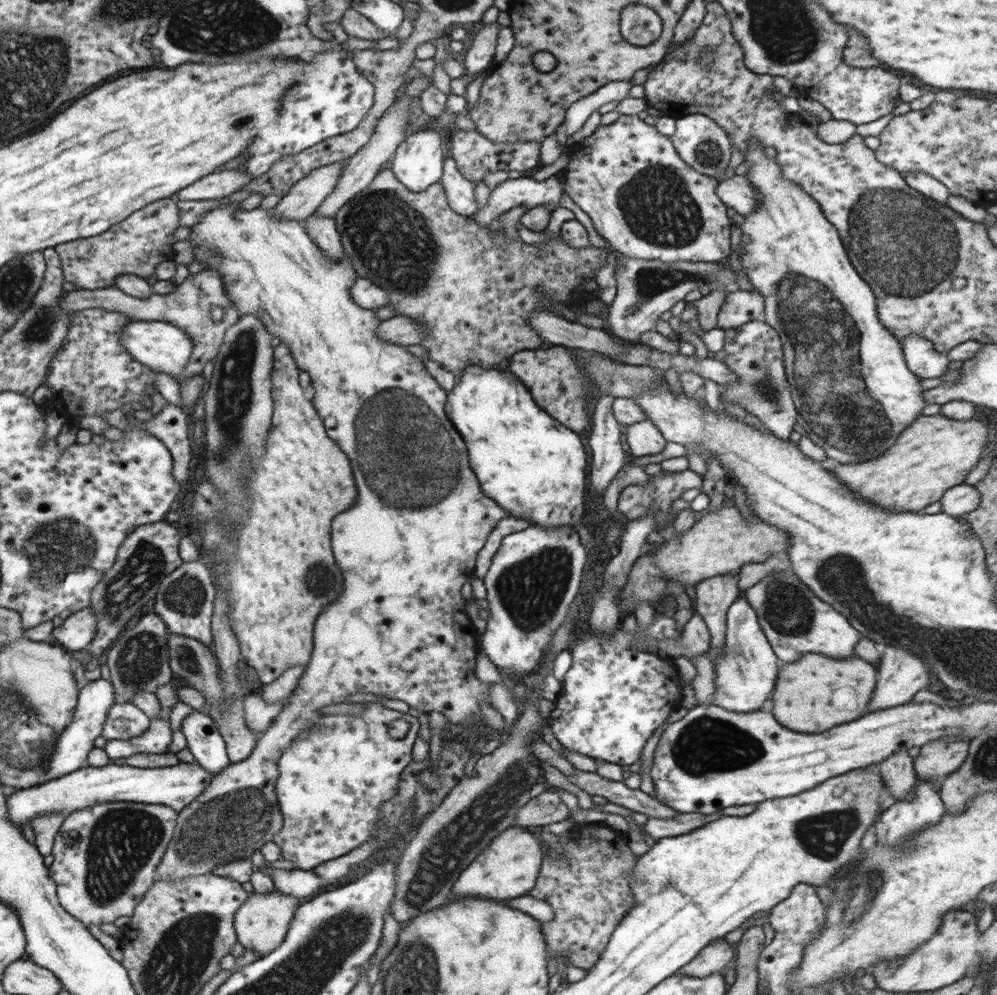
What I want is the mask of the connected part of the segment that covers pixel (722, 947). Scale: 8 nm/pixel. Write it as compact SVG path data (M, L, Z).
M724 937L708 943L687 965L679 969L678 973L698 978L709 977L726 969L726 964L733 958L731 943Z

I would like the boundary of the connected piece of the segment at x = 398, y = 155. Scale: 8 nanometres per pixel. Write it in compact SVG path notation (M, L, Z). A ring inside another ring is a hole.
M422 129L408 134L404 142L398 146L389 167L395 177L412 193L425 191L441 179L444 166L444 152L442 152L444 141L445 139L438 132Z

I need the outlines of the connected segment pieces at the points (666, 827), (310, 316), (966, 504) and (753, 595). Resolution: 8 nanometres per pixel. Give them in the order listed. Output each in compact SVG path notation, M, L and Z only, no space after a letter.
M681 813L672 818L649 818L644 822L644 830L657 841L662 838L682 836L704 826L710 817L702 813Z
M220 203L216 210L210 210L208 214L204 214L204 218L198 224L192 225L188 238L194 253L193 260L202 262L205 269L219 272L225 293L233 302L233 306L236 307L237 314L240 317L245 314L259 316L259 319L265 324L267 331L272 336L280 338L281 342L290 349L290 355L292 355L296 366L299 370L308 372L310 376L311 386L315 390L315 395L311 401L318 416L322 419L326 434L344 450L344 454L348 456L349 460L352 460L352 472L354 472L354 480L356 480L356 488L358 488L358 498L356 498L356 506L348 508L346 512L342 512L342 514L338 514L334 518L334 522L332 522L332 550L334 550L336 562L338 562L338 566L342 570L344 582L354 582L354 584L344 584L342 594L338 596L338 600L328 604L322 610L320 620L314 626L311 660L305 666L306 668L299 678L291 698L288 698L288 705L281 709L279 715L269 725L268 730L262 733L251 755L240 763L231 762L211 780L211 783L205 786L207 789L204 789L188 806L185 806L177 813L174 837L170 841L170 845L167 846L166 852L160 864L156 867L155 872L157 880L162 879L165 881L190 875L203 875L210 873L215 866L234 862L238 859L248 859L256 850L261 850L264 844L268 844L276 838L276 834L278 834L283 825L282 813L275 793L275 784L279 777L277 762L281 754L295 741L296 737L299 737L300 733L306 733L311 726L321 721L324 715L320 715L318 709L322 709L330 704L340 704L349 696L358 693L374 694L380 698L382 696L390 698L391 704L404 708L412 707L426 713L430 713L432 710L442 712L449 724L462 722L462 724L482 726L482 724L487 725L487 723L482 711L480 711L480 702L483 701L492 707L492 699L490 699L491 684L482 683L474 672L476 654L478 653L478 639L481 636L466 612L466 601L462 597L460 588L470 577L474 576L472 572L474 572L474 566L476 566L478 553L486 544L497 522L508 517L509 512L503 509L493 498L483 493L481 484L471 469L466 443L446 414L447 392L427 372L424 365L425 360L412 355L408 348L406 348L406 345L397 345L380 339L377 328L383 320L376 317L376 310L362 308L354 302L350 289L359 276L353 267L352 261L349 259L346 262L348 256L344 253L344 256L337 261L333 261L332 257L326 256L315 241L310 238L303 222L290 219L276 220L276 218L270 216L272 209L264 210L264 208L258 206L254 210L242 210L238 208L239 205L240 203Z
M962 483L949 488L939 501L942 512L949 514L951 517L965 518L969 512L978 508L980 502L980 492L978 492L978 489L974 485Z
M770 572L762 582L745 591L746 600L756 611L760 627L781 663L794 662L806 652L824 654L830 658L848 658L855 654L854 646L862 638L848 624L848 618L817 598L792 572Z

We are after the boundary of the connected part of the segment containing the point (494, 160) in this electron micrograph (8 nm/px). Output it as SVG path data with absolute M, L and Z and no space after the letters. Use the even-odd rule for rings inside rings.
M455 130L450 139L452 140L452 159L464 178L475 185L476 182L483 181L488 172L518 170L524 173L540 164L542 144L538 142L496 143L488 140L478 131L464 130Z

